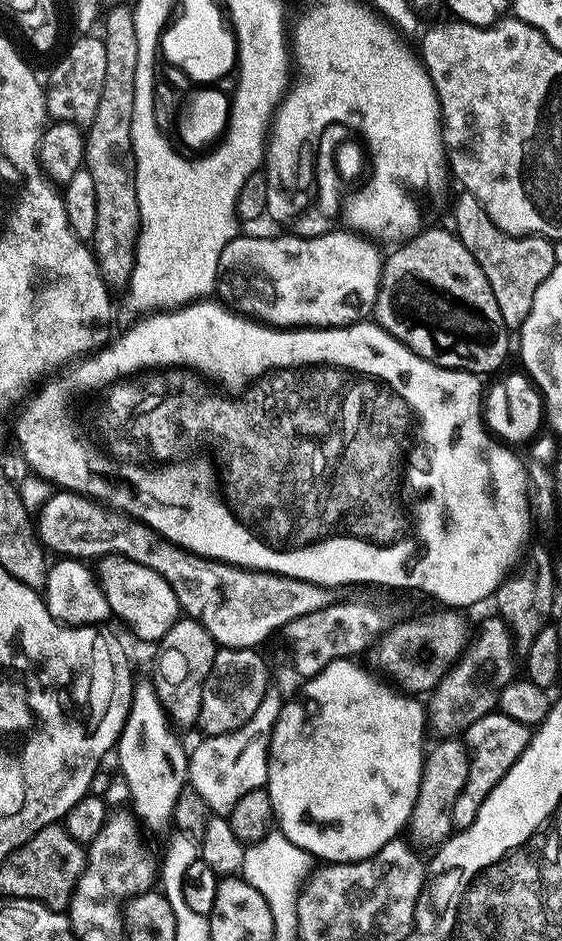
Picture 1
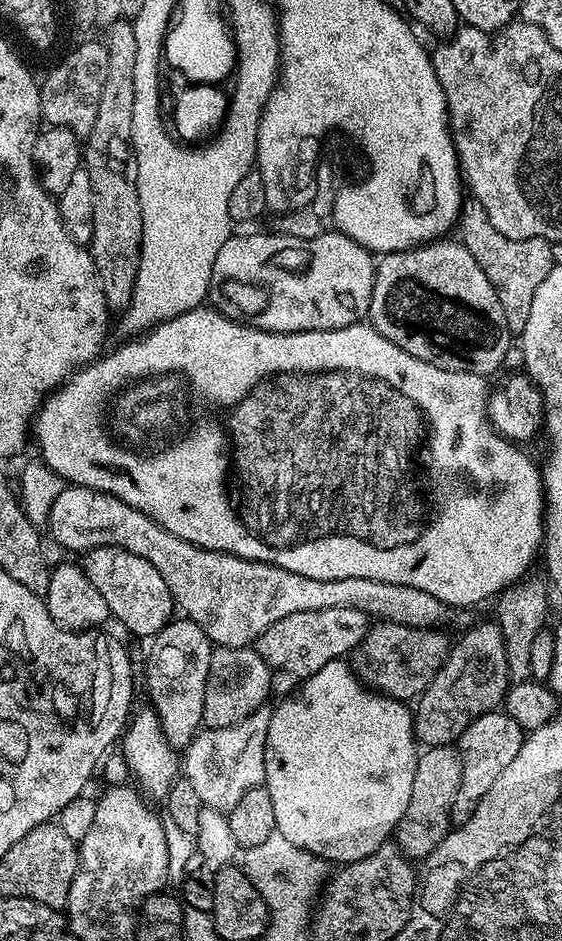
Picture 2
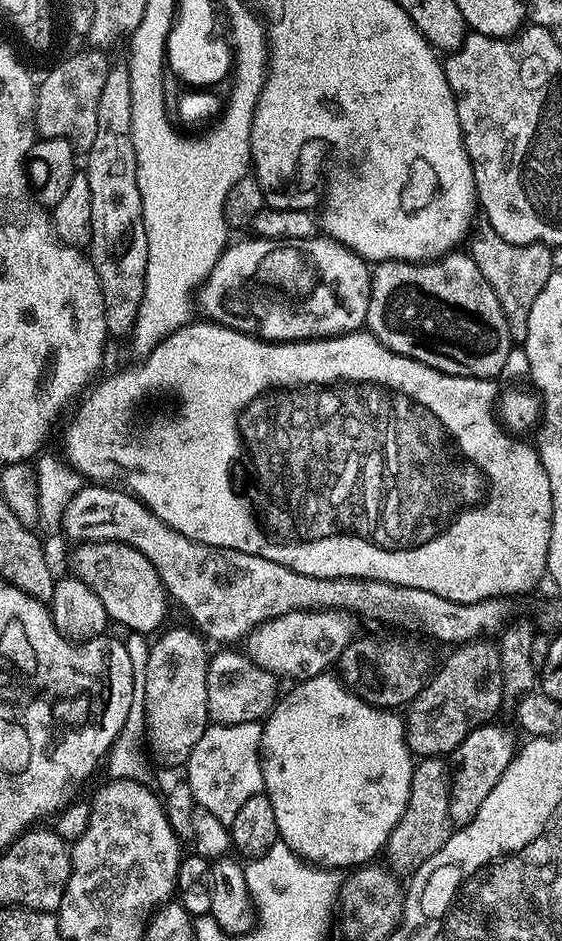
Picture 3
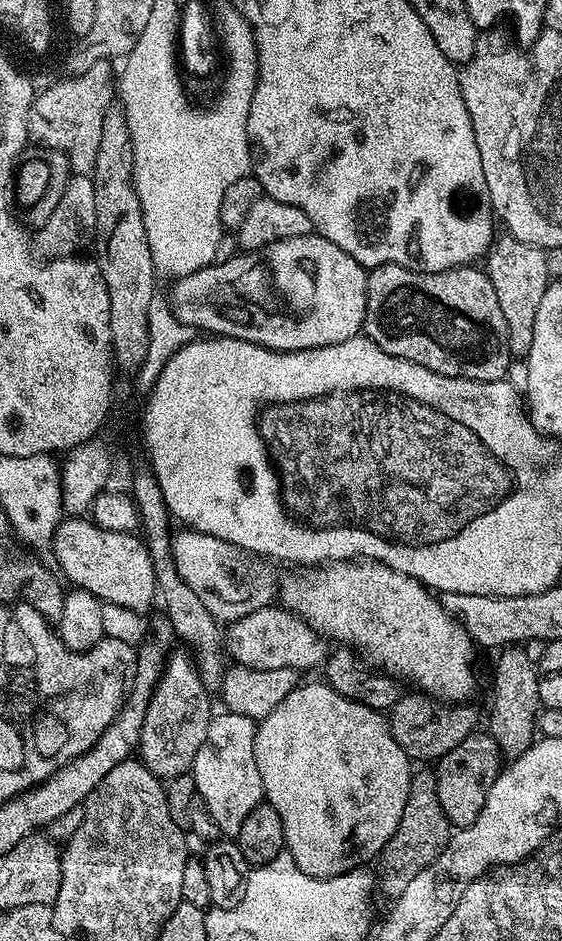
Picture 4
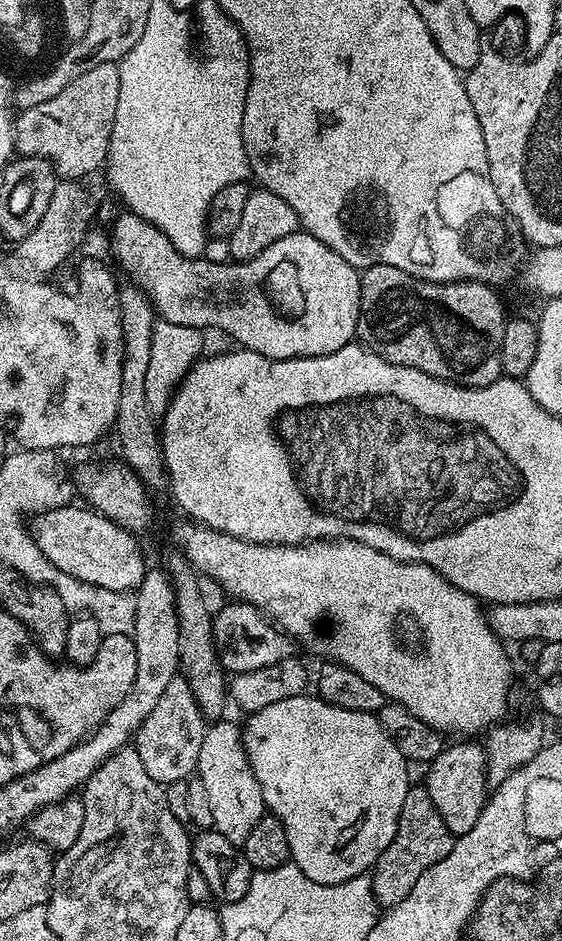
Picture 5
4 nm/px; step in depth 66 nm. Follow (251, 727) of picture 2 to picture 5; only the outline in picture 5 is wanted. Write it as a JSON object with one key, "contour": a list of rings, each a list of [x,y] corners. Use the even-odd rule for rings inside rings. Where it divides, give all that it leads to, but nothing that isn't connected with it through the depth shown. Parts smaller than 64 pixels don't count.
{"contour":[[[221,718],[205,731],[196,772],[204,783],[206,798],[210,802],[212,828],[231,844],[242,846],[246,838],[250,838],[254,826],[258,826],[260,819],[266,815],[266,805],[260,783],[256,781],[244,750],[244,738],[239,723],[231,724],[228,718]]]}

